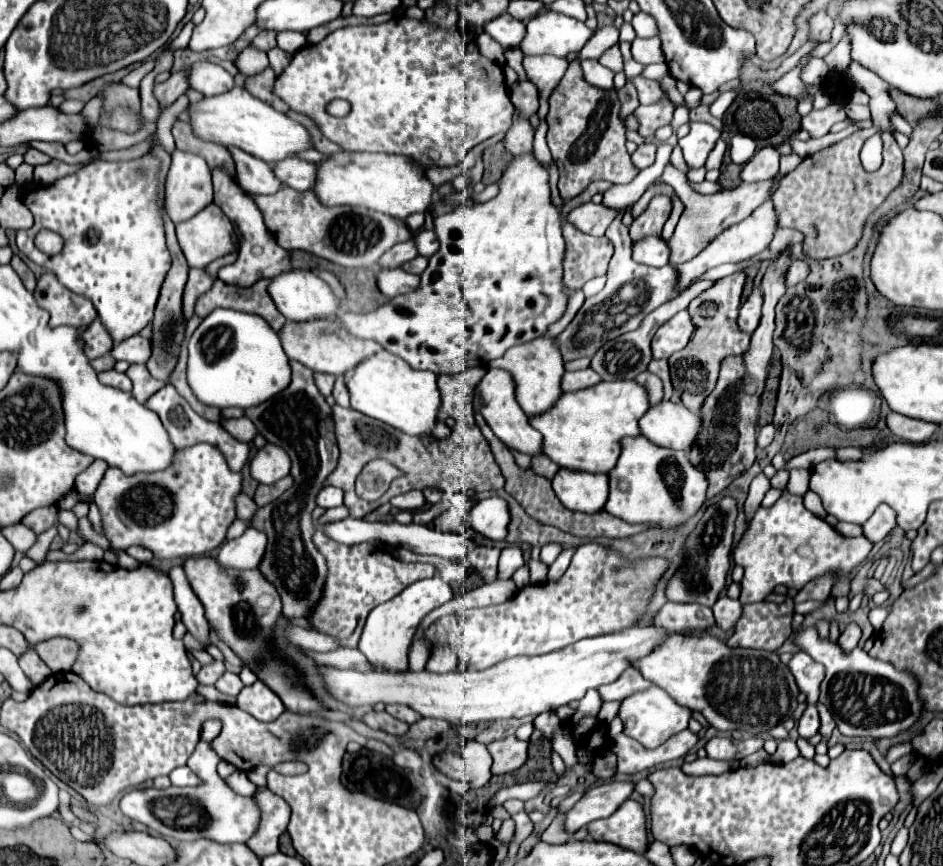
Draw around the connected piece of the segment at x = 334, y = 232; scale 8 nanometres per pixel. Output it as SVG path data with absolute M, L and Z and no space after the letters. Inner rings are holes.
M284 187L274 195L254 197L254 201L280 247L286 251L308 251L342 267L372 267L390 247L412 237L406 223L400 219L362 207L324 207L314 191L302 193Z

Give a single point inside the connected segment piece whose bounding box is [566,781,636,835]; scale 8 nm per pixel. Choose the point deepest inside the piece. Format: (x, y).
(601, 801)

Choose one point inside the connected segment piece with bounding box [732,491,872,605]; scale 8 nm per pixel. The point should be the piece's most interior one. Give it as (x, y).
(785, 544)

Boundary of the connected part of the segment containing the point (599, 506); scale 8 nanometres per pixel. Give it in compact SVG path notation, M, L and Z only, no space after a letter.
M560 469L552 479L552 487L564 507L568 507L570 511L594 515L604 511L604 503L608 501L606 475Z

